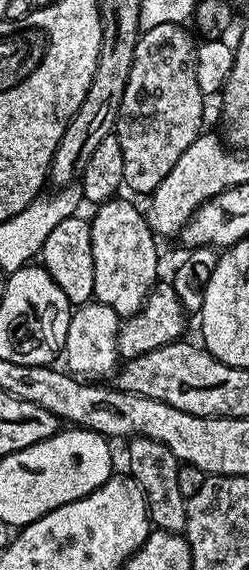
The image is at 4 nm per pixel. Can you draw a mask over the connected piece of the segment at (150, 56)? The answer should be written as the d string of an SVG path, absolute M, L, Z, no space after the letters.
M175 22L160 24L138 37L131 76L127 76L127 88L117 109L115 133L119 148L123 148L124 185L144 196L152 195L153 190L163 184L163 179L167 177L167 172L171 172L171 168L175 168L179 156L183 156L183 152L187 152L187 148L191 148L191 144L203 132L201 121L205 118L207 95L199 92L199 80L195 80L197 48L195 38L185 28Z

